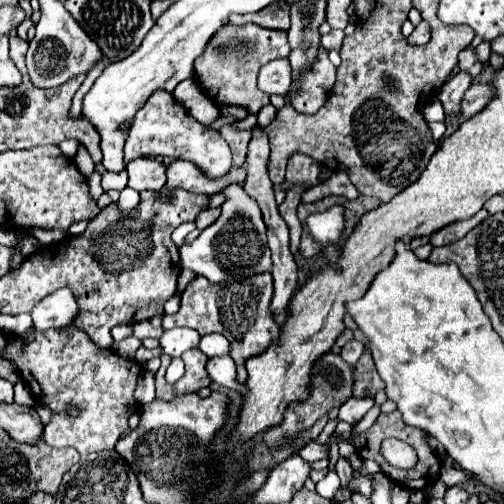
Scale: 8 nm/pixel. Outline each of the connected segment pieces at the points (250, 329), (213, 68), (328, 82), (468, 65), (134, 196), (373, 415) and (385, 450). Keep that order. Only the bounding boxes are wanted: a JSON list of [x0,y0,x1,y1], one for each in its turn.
[[162,272,280,382],[194,24,286,112],[290,50,336,114],[458,48,482,78],[118,188,140,212],[350,404,380,440],[380,438,416,470]]

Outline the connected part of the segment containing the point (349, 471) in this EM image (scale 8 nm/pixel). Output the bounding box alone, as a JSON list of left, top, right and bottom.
[336,456,354,488]

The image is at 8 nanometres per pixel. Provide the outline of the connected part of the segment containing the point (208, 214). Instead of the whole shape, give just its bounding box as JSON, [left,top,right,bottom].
[196,208,220,230]

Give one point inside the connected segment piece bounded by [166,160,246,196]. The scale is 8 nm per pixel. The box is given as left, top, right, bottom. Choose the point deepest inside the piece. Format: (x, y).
(181, 174)

